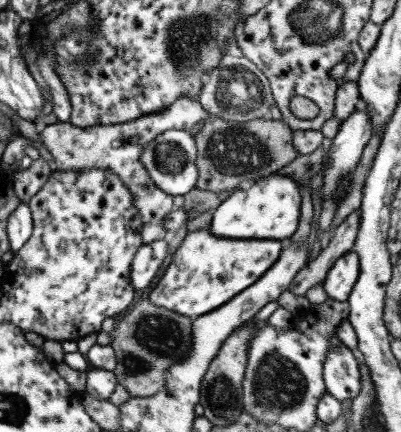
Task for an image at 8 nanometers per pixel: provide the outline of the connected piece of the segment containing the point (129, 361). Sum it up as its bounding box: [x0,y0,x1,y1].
[110,300,194,397]

